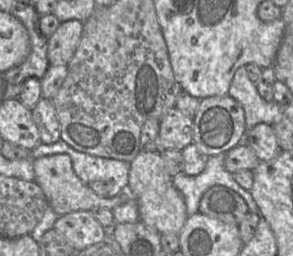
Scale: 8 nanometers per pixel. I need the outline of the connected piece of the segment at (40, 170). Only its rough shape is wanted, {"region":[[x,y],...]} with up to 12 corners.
{"region":[[67,154],[34,159],[35,181],[59,215],[113,209],[128,188],[108,198],[82,181]]}

